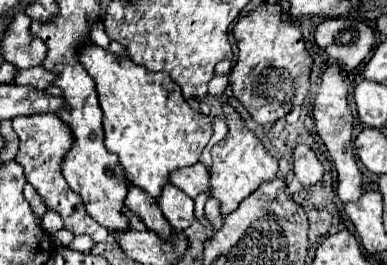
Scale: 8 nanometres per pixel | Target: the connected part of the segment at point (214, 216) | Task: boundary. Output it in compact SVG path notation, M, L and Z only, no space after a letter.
M208 198L206 206L204 206L204 216L206 220L212 224L212 228L220 228L222 226L222 214L220 214L220 202L216 202L216 198Z

